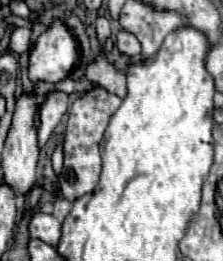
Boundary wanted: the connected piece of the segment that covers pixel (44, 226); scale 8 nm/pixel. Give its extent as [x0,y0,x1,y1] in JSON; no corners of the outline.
[29,211,61,245]

